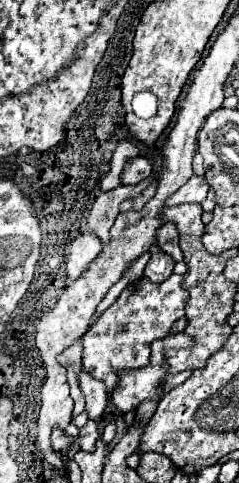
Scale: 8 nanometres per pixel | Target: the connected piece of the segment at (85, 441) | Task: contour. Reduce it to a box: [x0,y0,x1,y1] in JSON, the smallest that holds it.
[79,420,99,452]

